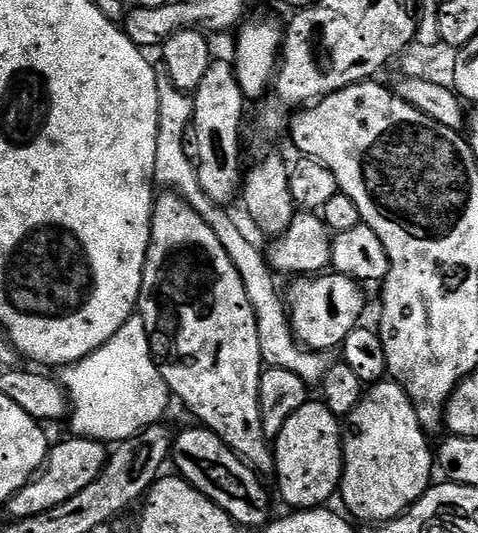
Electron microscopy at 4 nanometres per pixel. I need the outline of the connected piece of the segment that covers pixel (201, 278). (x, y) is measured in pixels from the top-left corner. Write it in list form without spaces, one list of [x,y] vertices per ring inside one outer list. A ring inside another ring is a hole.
[[[160,193],[155,195],[152,203],[152,242],[148,245],[144,261],[138,310],[145,319],[152,320],[159,312],[164,298],[176,309],[176,322],[180,325],[176,330],[176,350],[180,353],[180,359],[173,370],[163,371],[164,382],[168,385],[171,397],[175,401],[177,398],[200,421],[197,423],[203,429],[218,435],[257,474],[271,475],[276,469],[276,459],[273,447],[264,443],[266,435],[260,419],[258,384],[262,373],[262,359],[254,308],[251,307],[238,270],[234,268],[226,250],[208,224],[179,194]]]

